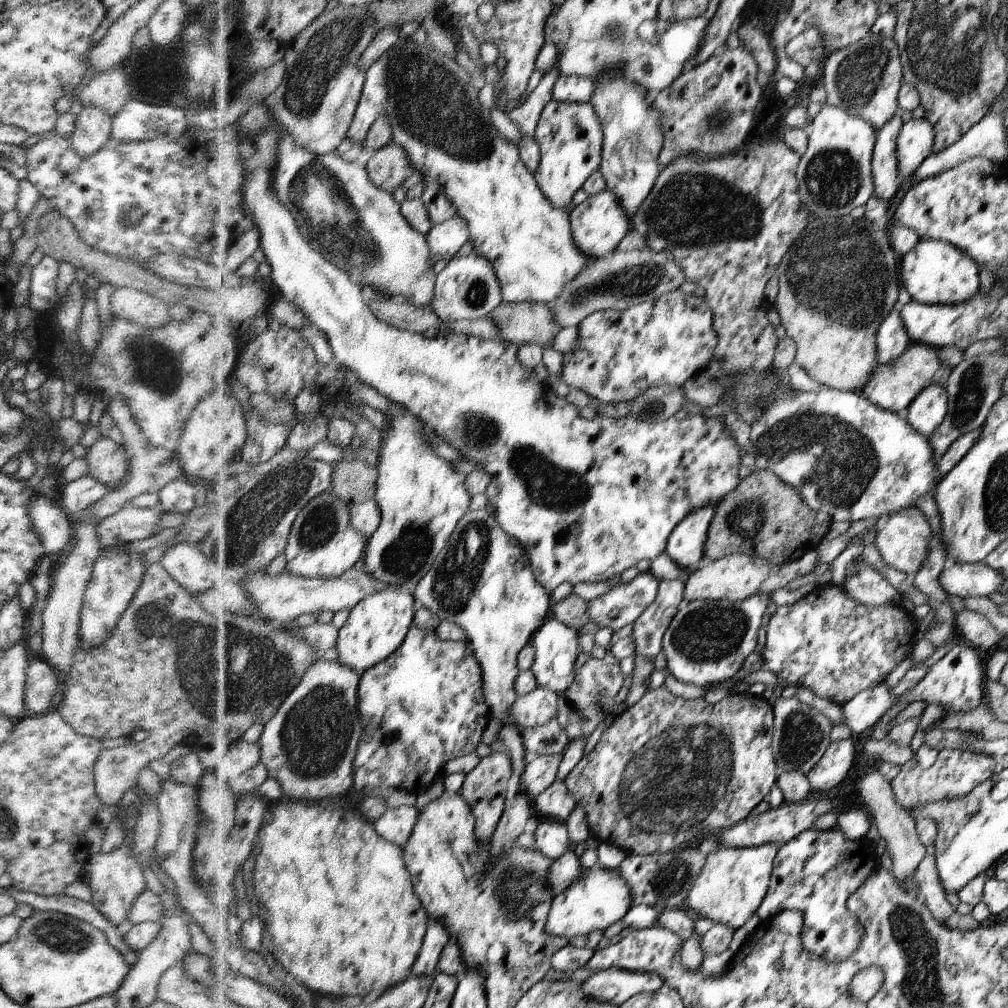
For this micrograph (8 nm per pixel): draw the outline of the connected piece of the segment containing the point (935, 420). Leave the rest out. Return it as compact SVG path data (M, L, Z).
M930 384L914 402L908 406L907 420L919 434L930 440L930 436L940 428L947 417L947 390L940 384Z

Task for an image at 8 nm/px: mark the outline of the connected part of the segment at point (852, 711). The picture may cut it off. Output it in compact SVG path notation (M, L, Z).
M878 684L874 688L864 690L842 706L844 724L848 726L850 731L862 734L874 726L878 720L882 720L882 716L888 710L892 710L892 706L898 698L900 695L892 696L884 684Z

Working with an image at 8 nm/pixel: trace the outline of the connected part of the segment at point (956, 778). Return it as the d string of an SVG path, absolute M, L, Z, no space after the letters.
M944 748L944 750L938 752L936 762L926 770L922 770L920 766L914 764L914 758L908 760L906 764L902 764L900 772L891 781L891 788L896 803L904 810L914 810L914 808L920 808L920 806L924 808L930 802L968 796L976 786L990 780L994 773L998 771L999 766L999 759L984 752L961 752Z

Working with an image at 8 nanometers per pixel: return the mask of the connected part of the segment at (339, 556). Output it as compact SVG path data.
M329 490L325 494L318 496L315 500L312 500L304 510L301 511L299 518L296 520L286 555L288 556L288 568L287 571L302 576L305 578L341 578L344 574L347 574L350 570L354 569L354 566L366 556L366 550L368 544L370 544L370 537L357 528L352 523L352 511L354 505L340 496L336 496L334 490Z

